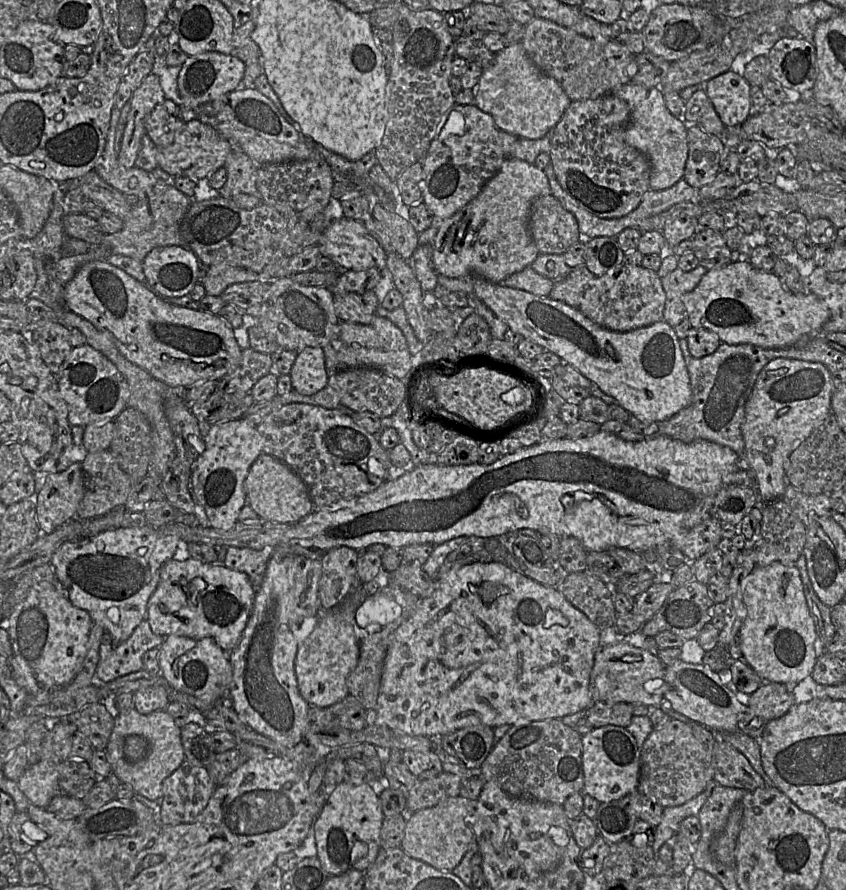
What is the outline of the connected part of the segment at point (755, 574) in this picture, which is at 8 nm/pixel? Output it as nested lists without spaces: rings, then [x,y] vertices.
[[[773,562],[768,566],[756,566],[746,579],[742,600],[746,617],[740,629],[742,659],[764,682],[784,684],[792,690],[795,685],[813,672],[817,657],[823,653],[823,644],[818,638],[813,618],[807,606],[799,570]]]

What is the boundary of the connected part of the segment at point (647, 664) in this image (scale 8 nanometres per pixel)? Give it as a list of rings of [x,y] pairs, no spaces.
[[[625,641],[600,646],[594,656],[590,674],[589,693],[593,703],[636,703],[649,708],[659,708],[668,691],[665,681],[666,666],[662,661],[643,648]]]

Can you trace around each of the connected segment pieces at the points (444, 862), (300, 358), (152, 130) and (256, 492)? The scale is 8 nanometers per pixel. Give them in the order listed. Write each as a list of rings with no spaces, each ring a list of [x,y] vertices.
[[[457,796],[438,805],[407,813],[407,822],[401,848],[412,858],[423,861],[441,871],[452,872],[461,862],[474,840],[472,813],[475,801]]]
[[[306,347],[297,353],[290,371],[292,387],[303,395],[312,395],[328,385],[329,374],[322,347]]]
[[[164,99],[157,104],[145,120],[146,136],[158,147],[167,147],[186,122],[195,118],[192,110],[184,110],[174,102]]]
[[[262,453],[252,464],[245,480],[248,504],[263,520],[295,524],[314,509],[304,481],[284,462],[268,453]]]

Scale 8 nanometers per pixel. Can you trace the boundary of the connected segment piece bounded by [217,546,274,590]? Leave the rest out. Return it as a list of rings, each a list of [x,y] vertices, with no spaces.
[[[220,547],[218,564],[226,568],[246,574],[253,586],[258,590],[263,582],[267,563],[273,555],[274,547],[265,547],[261,550],[238,547]]]

